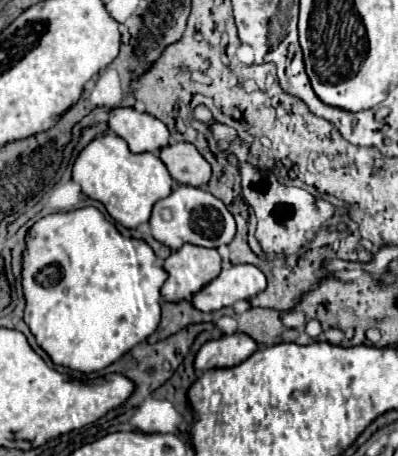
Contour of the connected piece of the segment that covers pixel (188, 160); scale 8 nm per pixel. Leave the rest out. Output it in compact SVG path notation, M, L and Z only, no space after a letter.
M177 142L161 148L159 158L167 166L171 178L179 184L201 186L209 182L211 166L189 142Z

